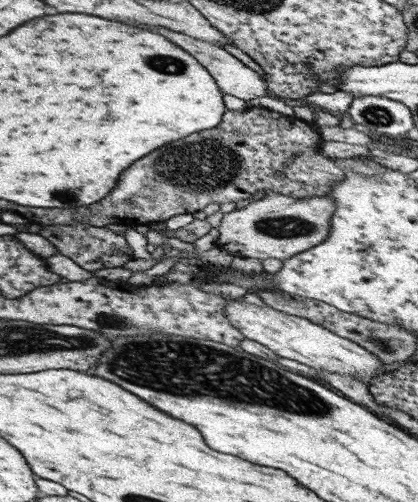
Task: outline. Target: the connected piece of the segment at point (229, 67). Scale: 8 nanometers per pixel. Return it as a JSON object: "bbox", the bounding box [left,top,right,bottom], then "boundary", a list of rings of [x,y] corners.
{"bbox":[138,25,271,101],"boundary":[[[139,25],[138,27],[162,35],[164,39],[172,41],[176,47],[180,47],[180,49],[184,49],[188,55],[192,55],[192,57],[194,57],[194,59],[196,59],[196,61],[210,73],[212,79],[215,81],[215,85],[219,88],[219,91],[222,94],[232,95],[244,101],[254,97],[271,96],[268,89],[265,87],[264,79],[224,49],[204,40],[192,38],[188,35],[164,28],[164,26],[156,26],[154,29],[152,29],[152,25]]]}

